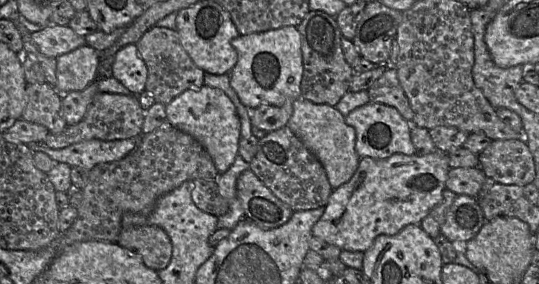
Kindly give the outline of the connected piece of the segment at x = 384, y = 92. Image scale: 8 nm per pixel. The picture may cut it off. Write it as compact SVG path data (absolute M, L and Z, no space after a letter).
M386 69L367 92L371 103L382 103L394 107L407 121L413 120L414 112L400 85L395 69Z

